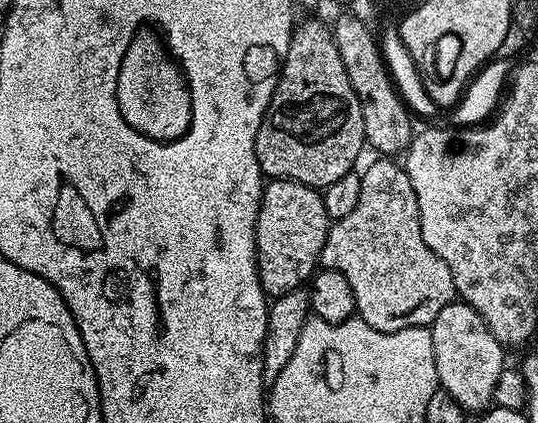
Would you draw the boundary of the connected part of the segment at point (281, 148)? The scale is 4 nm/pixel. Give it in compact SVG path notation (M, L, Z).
M322 21L295 24L278 85L256 135L256 159L263 174L270 179L299 181L321 191L355 168L354 160L365 145L362 101L356 91L352 91L352 79L348 79L348 71L344 71L344 59L340 59L331 26Z

